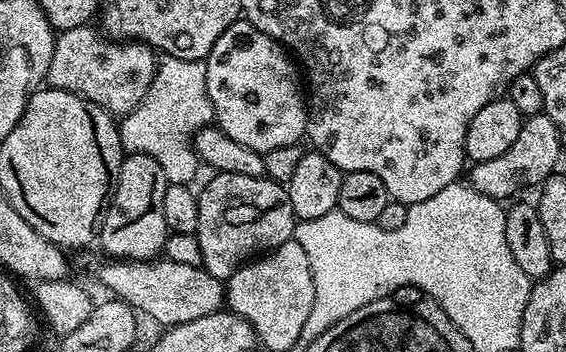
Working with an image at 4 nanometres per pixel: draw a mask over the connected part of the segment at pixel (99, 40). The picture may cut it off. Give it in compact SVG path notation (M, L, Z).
M84 26L73 30L65 30L56 35L53 58L49 62L49 70L45 80L50 87L69 90L69 94L77 94L81 98L101 106L112 116L122 118L143 101L155 77L156 67L156 49L150 48L148 44L108 38L98 27Z

